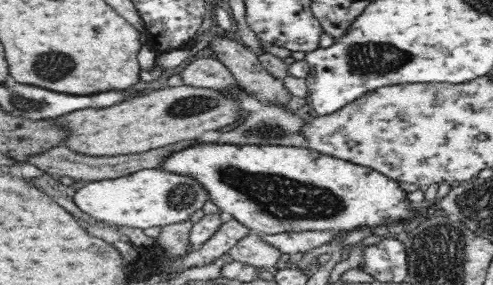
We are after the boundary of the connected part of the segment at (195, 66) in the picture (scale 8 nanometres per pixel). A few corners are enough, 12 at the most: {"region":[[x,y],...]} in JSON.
{"region":[[216,58],[192,60],[184,85],[219,90],[236,84]]}

